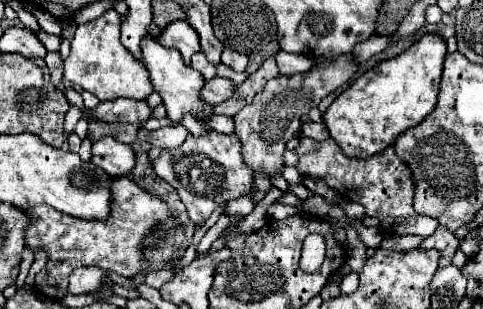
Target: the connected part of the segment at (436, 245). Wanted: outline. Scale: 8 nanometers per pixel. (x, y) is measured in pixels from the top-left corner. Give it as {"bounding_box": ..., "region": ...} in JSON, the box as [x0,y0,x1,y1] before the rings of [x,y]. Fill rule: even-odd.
{"bounding_box":[420,225,460,267],"region":[[[442,225],[434,231],[432,237],[426,237],[426,239],[420,243],[422,249],[438,249],[438,251],[442,253],[442,257],[440,257],[440,267],[452,263],[452,257],[454,257],[454,253],[456,253],[458,245],[460,245],[460,239],[458,239],[452,231],[448,231],[446,227],[442,227]]]}

